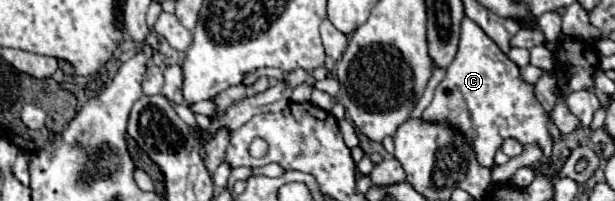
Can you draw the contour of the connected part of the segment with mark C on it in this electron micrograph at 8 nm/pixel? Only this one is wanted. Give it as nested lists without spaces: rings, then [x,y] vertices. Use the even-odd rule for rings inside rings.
[[[471,19],[461,23],[459,51],[453,63],[447,67],[443,81],[435,89],[431,105],[423,111],[423,121],[455,127],[475,151],[481,167],[493,169],[495,153],[503,141],[513,137],[521,145],[537,145],[543,151],[539,167],[551,165],[551,137],[547,133],[545,109],[533,95],[533,85],[519,79],[519,67],[483,33],[483,29]]]

